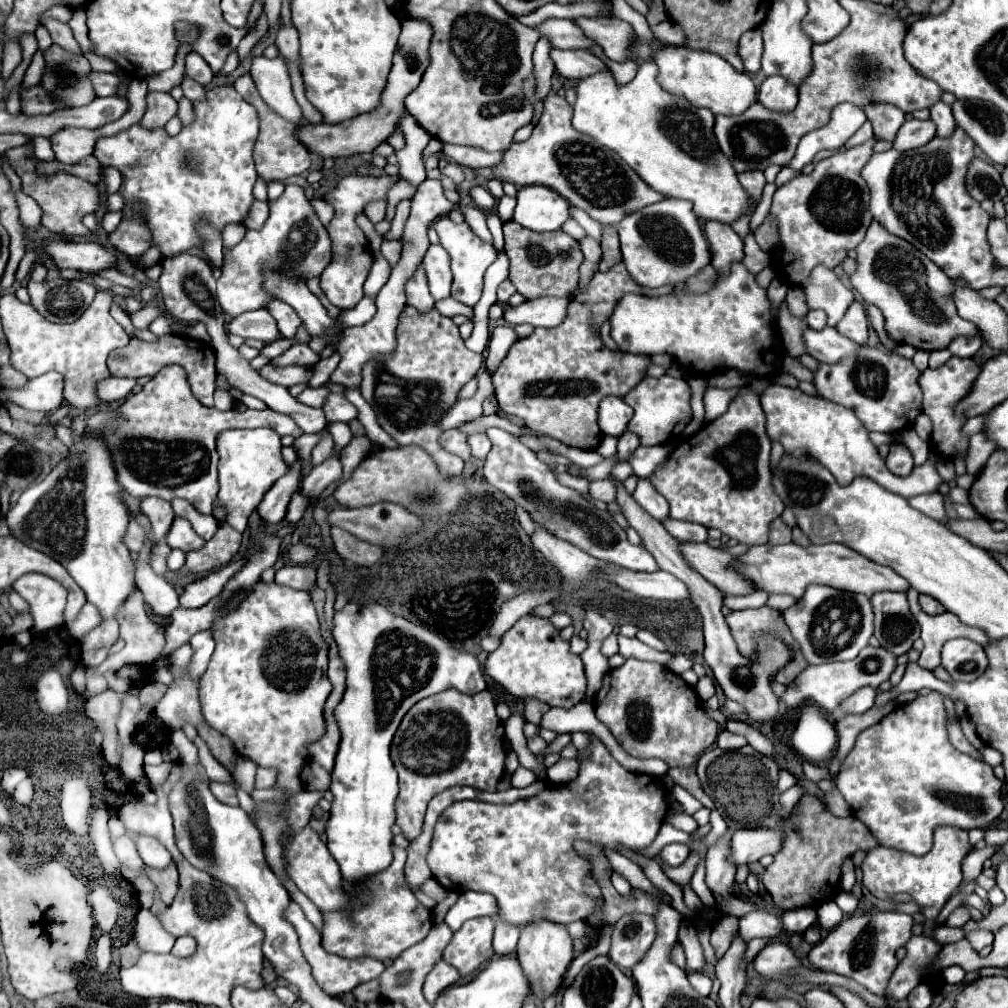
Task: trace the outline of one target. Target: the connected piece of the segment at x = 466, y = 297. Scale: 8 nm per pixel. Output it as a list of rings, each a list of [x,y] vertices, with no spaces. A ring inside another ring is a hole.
[[[440,217],[434,223],[434,229],[440,237],[440,245],[446,249],[446,253],[450,255],[450,267],[454,273],[454,283],[452,283],[452,297],[468,307],[474,307],[480,301],[482,295],[482,277],[488,269],[490,263],[494,263],[496,259],[496,249],[490,243],[482,243],[478,237],[474,237],[474,233],[470,231],[470,227],[462,221],[462,223],[454,223],[448,217]]]

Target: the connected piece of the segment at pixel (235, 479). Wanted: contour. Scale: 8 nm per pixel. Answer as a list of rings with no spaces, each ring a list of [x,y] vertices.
[[[228,429],[216,437],[216,451],[220,455],[218,473],[220,473],[220,493],[222,505],[228,511],[226,521],[240,533],[248,527],[248,517],[260,505],[264,493],[272,487],[276,479],[280,479],[288,465],[280,455],[280,435],[274,429]]]

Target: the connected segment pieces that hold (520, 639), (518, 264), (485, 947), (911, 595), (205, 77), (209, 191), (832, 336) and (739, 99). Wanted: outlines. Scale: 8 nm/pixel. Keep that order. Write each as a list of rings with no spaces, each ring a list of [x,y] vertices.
[[[524,615],[504,633],[500,647],[488,655],[484,671],[512,697],[538,699],[550,707],[570,709],[580,703],[586,693],[582,659],[570,653],[570,643],[560,637],[560,629],[556,629],[550,619],[538,615]]]
[[[506,221],[504,229],[504,251],[510,259],[510,281],[524,299],[536,297],[568,297],[570,291],[578,285],[580,265],[584,261],[580,243],[566,235],[564,231],[554,233],[536,233],[516,221]]]
[[[478,917],[470,919],[470,923],[464,923],[444,949],[444,961],[456,967],[462,977],[474,973],[482,963],[486,963],[494,955],[494,925],[496,921],[490,917]]]
[[[908,591],[908,601],[910,601],[910,609],[914,613],[914,617],[918,619],[920,627],[922,627],[922,641],[924,641],[924,651],[918,659],[918,665],[924,669],[934,669],[940,665],[940,651],[942,645],[948,639],[956,639],[956,637],[966,637],[972,639],[980,645],[988,645],[990,639],[982,629],[976,627],[968,627],[964,625],[954,613],[944,611],[940,615],[928,615],[920,609],[918,599],[916,599],[916,591]]]
[[[188,53],[186,55],[186,65],[184,65],[184,77],[192,79],[192,81],[196,81],[200,85],[208,85],[212,81],[214,73],[200,55]]]
[[[222,85],[210,89],[206,93],[206,101],[194,103],[194,111],[198,119],[192,127],[184,127],[176,137],[170,137],[164,129],[146,131],[136,125],[114,137],[102,137],[94,151],[94,157],[102,165],[116,167],[124,175],[124,183],[120,187],[120,193],[126,197],[124,219],[130,217],[130,207],[134,207],[136,201],[144,203],[144,219],[154,235],[154,245],[160,247],[164,257],[202,247],[196,233],[196,223],[200,219],[208,221],[216,229],[224,229],[226,223],[242,223],[254,201],[252,187],[258,177],[252,159],[252,147],[258,137],[258,115],[254,107],[246,103],[232,85]]]
[[[806,327],[802,331],[806,353],[818,359],[820,363],[836,363],[838,359],[852,355],[860,345],[842,337],[834,327],[824,327],[822,331]]]
[[[660,45],[660,49],[652,53],[652,59],[658,65],[658,83],[662,87],[674,91],[674,95],[690,99],[696,107],[710,109],[714,115],[740,115],[756,101],[756,87],[750,75],[736,71],[730,63],[710,51]]]

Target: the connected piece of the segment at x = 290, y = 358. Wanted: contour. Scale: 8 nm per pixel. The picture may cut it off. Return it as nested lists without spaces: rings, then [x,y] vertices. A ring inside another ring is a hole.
[[[304,343],[290,347],[286,353],[278,355],[276,359],[270,361],[274,367],[286,367],[286,365],[300,365],[300,367],[314,367],[318,363],[318,355]]]

